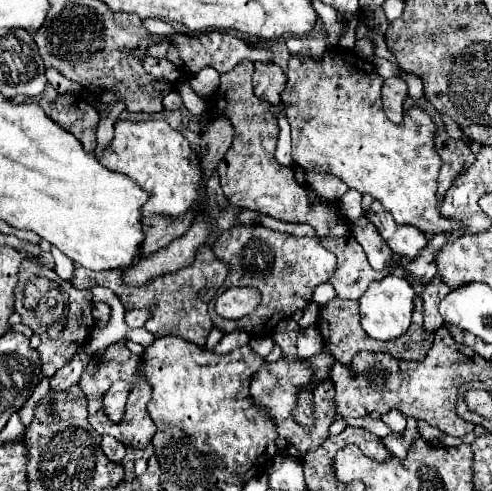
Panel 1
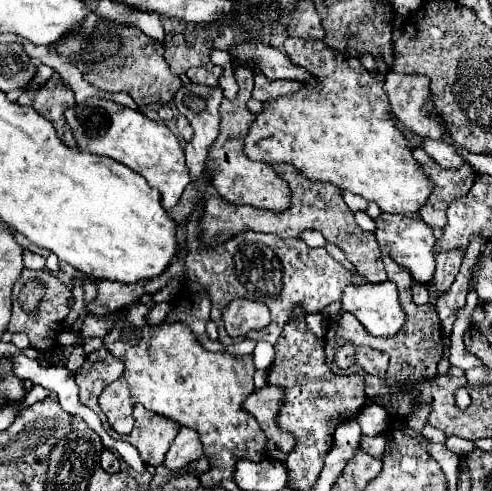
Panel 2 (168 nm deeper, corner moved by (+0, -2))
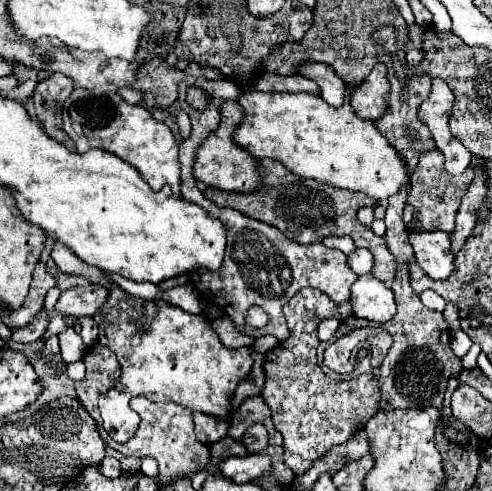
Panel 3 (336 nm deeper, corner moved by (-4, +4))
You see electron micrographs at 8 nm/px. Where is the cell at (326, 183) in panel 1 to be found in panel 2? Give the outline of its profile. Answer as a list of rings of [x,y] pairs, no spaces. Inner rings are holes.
[[[341,192],[341,194],[343,194],[343,198],[345,198],[347,206],[349,206],[353,212],[367,210],[367,202],[365,202],[361,196],[355,196],[355,194],[351,194],[351,192]]]

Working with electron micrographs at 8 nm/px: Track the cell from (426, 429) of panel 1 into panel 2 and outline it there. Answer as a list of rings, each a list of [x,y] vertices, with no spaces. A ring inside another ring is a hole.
[[[457,436],[448,437],[445,445],[448,450],[460,457],[465,457],[468,453],[476,449],[473,441],[462,439]]]

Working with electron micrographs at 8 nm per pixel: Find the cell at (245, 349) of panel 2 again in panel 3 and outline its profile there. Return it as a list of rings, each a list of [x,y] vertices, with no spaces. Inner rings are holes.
[[[261,336],[261,338],[255,338],[255,342],[253,342],[251,348],[257,350],[257,352],[261,352],[261,354],[267,354],[277,342],[279,342],[279,340],[273,338],[273,336]]]

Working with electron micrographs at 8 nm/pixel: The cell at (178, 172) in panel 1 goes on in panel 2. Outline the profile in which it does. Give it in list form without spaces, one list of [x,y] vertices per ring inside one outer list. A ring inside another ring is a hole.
[[[89,98],[83,104],[67,108],[65,120],[81,152],[109,156],[141,174],[149,186],[161,192],[163,206],[167,210],[179,202],[181,192],[189,184],[189,170],[185,166],[185,154],[177,136],[165,124],[143,116],[139,110],[125,108],[105,98]]]

